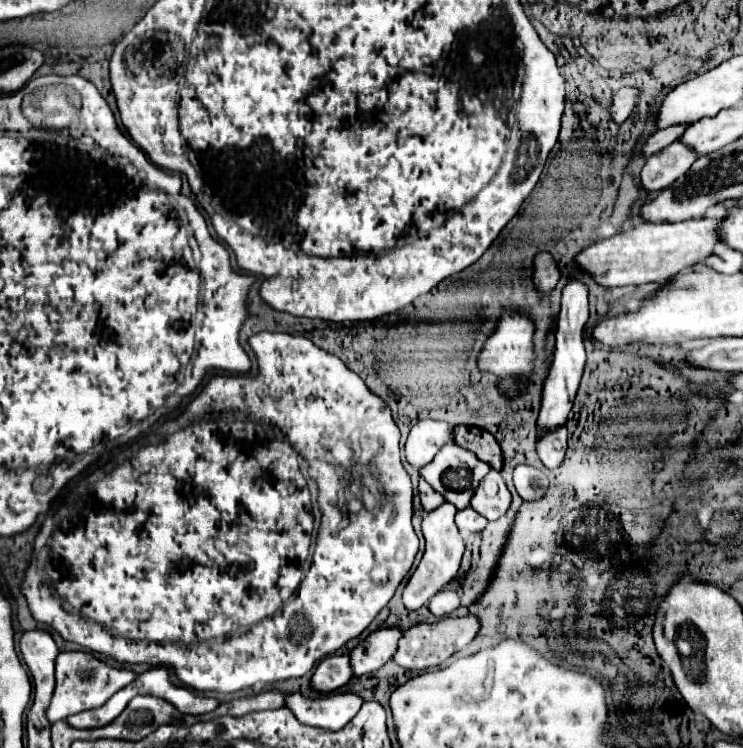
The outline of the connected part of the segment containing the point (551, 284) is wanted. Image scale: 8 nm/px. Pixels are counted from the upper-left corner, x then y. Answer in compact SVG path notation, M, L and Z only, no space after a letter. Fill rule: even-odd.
M538 253L536 261L534 261L534 283L536 287L540 287L542 291L550 291L556 287L558 279L560 279L560 269L556 267L554 259L548 253Z

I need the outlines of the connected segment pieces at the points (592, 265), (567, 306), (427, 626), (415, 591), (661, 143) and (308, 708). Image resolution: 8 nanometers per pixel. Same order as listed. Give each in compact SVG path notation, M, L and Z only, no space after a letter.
M704 217L696 221L638 225L634 229L622 231L614 237L602 239L586 247L576 257L576 261L584 271L588 271L604 287L642 285L652 281L662 283L714 253L714 247L722 243L720 223L722 223L720 217L714 217L714 219Z
M572 279L564 285L562 289L562 311L558 315L558 329L556 329L556 351L554 351L554 361L550 369L550 377L546 379L544 385L544 397L542 397L542 409L538 417L538 439L542 435L548 435L550 431L556 431L558 425L568 423L568 413L572 409L578 383L582 377L586 353L584 353L584 325L588 321L588 285Z
M464 615L464 617L444 617L434 623L420 623L410 627L404 637L398 643L398 649L394 653L394 661L406 669L428 669L444 663L448 657L452 657L456 651L466 647L480 631L480 619L476 615Z
M444 503L438 509L426 513L424 519L422 519L422 533L424 533L424 539L426 539L426 551L424 551L424 557L418 563L414 575L410 577L410 581L408 581L406 589L404 589L404 599L402 599L406 609L410 609L410 611L428 605L428 601L444 585L448 585L450 579L454 579L454 575L458 573L460 561L462 561L462 555L464 555L464 541L462 541L462 537L458 533L456 523L454 523L456 511L458 509L452 503Z
M678 123L678 125L674 125L674 127L666 127L666 129L656 131L656 133L646 141L646 145L642 147L644 155L646 155L646 157L650 157L652 153L656 153L656 151L660 151L660 149L668 147L670 143L678 141L678 139L680 139L680 135L686 131L686 127L688 127L688 123L684 123L684 125L680 125L680 123Z
M296 691L286 699L286 707L294 711L300 723L324 727L330 731L342 729L360 711L362 703L364 699L354 693L334 693L312 699Z

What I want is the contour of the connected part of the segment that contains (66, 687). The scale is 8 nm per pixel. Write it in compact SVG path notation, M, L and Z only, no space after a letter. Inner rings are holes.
M62 651L56 659L56 691L54 691L54 697L52 697L52 703L50 703L46 715L48 715L50 723L56 723L56 721L62 721L80 711L102 707L116 691L130 685L134 679L136 679L134 671L104 663L98 657L94 657L92 653Z

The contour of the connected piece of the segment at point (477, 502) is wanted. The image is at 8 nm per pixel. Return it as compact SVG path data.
M492 469L478 485L478 489L470 501L470 507L476 509L488 521L496 521L508 511L510 503L512 503L512 495L510 495L502 475Z

